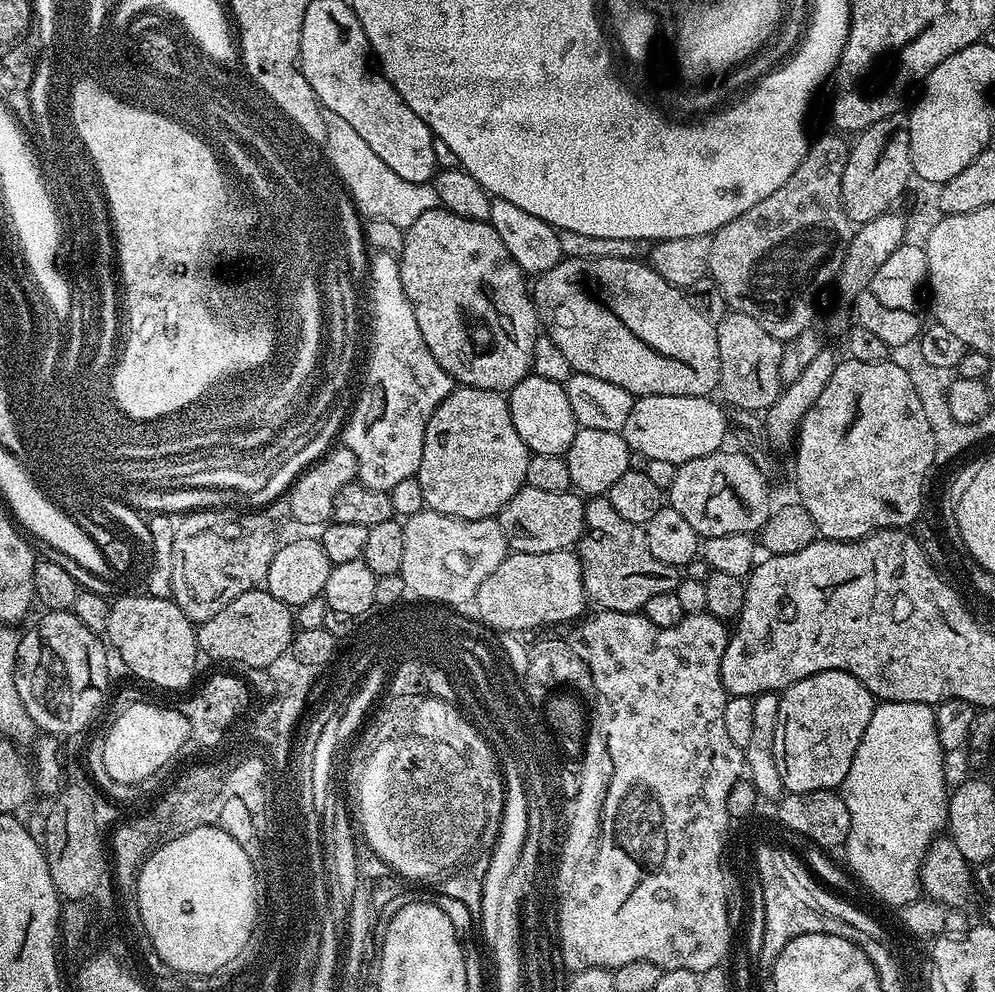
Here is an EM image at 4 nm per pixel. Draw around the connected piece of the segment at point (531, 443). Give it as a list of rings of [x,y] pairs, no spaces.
[[[529,374],[511,388],[507,398],[510,418],[514,418],[514,430],[518,430],[518,438],[526,442],[529,453],[555,456],[564,456],[567,453],[570,442],[574,442],[578,425],[574,410],[570,410],[570,398],[566,398],[563,384],[550,382],[550,378]]]

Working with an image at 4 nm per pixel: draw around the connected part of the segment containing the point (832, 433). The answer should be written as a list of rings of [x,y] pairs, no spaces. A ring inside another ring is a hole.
[[[844,358],[839,361],[830,378],[826,382],[826,390],[822,390],[818,402],[806,410],[806,414],[800,423],[800,431],[794,441],[794,453],[796,452],[796,488],[800,491],[799,503],[814,518],[814,526],[817,533],[826,540],[861,540],[872,532],[881,532],[884,528],[907,529],[912,526],[918,514],[923,511],[926,503],[924,497],[924,479],[928,471],[934,468],[935,460],[935,438],[938,435],[937,429],[932,429],[932,420],[924,409],[924,400],[912,381],[912,376],[900,364],[895,364],[895,359],[879,360],[878,362],[858,362],[851,358]]]

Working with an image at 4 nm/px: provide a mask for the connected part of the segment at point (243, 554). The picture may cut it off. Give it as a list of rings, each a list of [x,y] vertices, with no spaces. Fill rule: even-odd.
[[[252,510],[191,511],[175,521],[171,599],[193,625],[205,624],[234,598],[267,581],[278,539],[271,522],[256,514]]]

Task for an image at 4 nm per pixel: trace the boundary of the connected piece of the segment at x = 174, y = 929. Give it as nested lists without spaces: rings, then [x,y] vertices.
[[[217,827],[193,830],[153,852],[141,866],[136,892],[142,925],[160,949],[161,956],[178,968],[200,972],[220,968],[228,961],[232,952],[244,944],[248,928],[252,928],[252,876],[255,873],[242,846]]]

